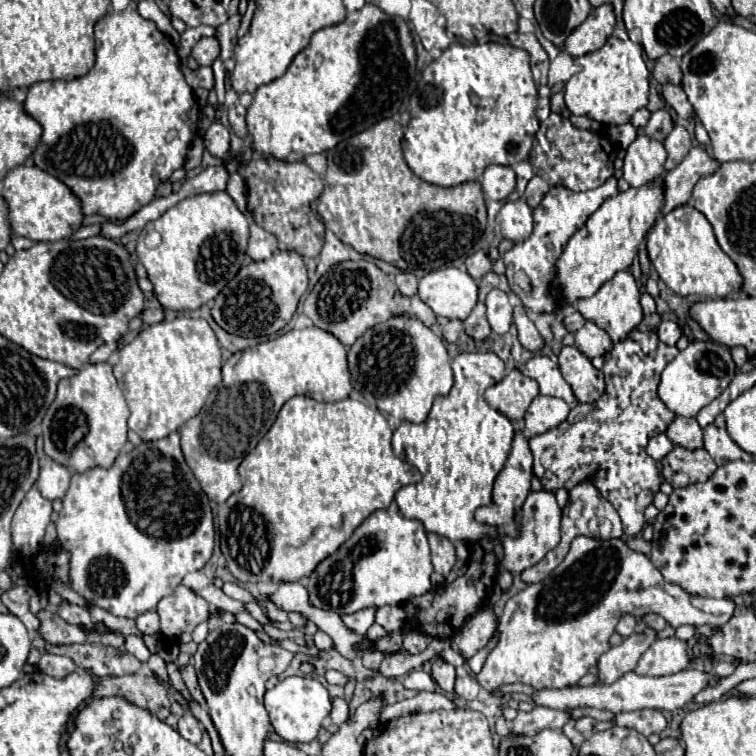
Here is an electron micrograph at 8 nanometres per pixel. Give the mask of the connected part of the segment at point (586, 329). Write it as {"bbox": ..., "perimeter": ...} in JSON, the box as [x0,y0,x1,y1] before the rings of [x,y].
{"bbox":[574,322,612,358],"perimeter":[[[586,322],[574,336],[576,336],[576,348],[588,358],[604,356],[612,350],[610,336],[602,328],[598,328],[594,322]]]}

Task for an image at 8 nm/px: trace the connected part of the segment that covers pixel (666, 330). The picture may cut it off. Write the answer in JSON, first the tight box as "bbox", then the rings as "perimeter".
{"bbox":[658,322,682,346],"perimeter":[[[662,322],[662,324],[658,326],[658,338],[660,338],[664,344],[668,344],[668,346],[674,346],[680,336],[682,336],[682,330],[678,328],[676,322]]]}

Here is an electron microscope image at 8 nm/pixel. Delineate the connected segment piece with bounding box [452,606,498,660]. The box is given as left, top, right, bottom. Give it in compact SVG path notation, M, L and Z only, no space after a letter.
M484 606L482 610L478 610L474 614L474 618L460 630L456 632L454 636L454 642L452 642L452 648L456 652L460 652L466 660L472 658L480 648L486 646L486 642L490 640L490 636L494 634L498 622L496 622L496 616L492 612L492 608Z

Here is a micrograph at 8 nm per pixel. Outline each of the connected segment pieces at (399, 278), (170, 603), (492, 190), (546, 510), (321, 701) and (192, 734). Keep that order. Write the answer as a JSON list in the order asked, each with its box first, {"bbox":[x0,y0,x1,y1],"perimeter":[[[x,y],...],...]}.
[{"bbox":[396,272,418,296],"perimeter":[[[400,272],[400,274],[396,274],[396,286],[398,286],[398,290],[404,294],[404,296],[416,296],[416,292],[418,292],[418,278],[414,276],[414,274],[410,274],[410,272]]]},{"bbox":[156,584,210,642],"perimeter":[[[180,584],[170,596],[158,602],[156,612],[160,614],[160,634],[174,642],[182,632],[190,634],[200,622],[208,620],[210,608],[204,598]]]},{"bbox":[480,164,516,200],"perimeter":[[[494,164],[484,170],[480,184],[482,184],[486,198],[506,200],[508,194],[512,194],[512,190],[516,188],[516,174],[514,174],[512,166]]]},{"bbox":[502,492,562,574],"perimeter":[[[530,492],[520,514],[518,514],[518,522],[520,522],[520,538],[514,540],[510,536],[502,538],[502,546],[504,546],[504,560],[502,560],[502,568],[512,572],[512,574],[520,574],[526,568],[538,564],[552,548],[558,546],[560,542],[560,518],[562,518],[562,510],[556,504],[556,498],[552,492]]]},{"bbox":[264,676,332,744],"perimeter":[[[290,676],[280,680],[272,690],[266,690],[264,706],[268,710],[274,732],[282,736],[282,740],[286,742],[300,744],[300,742],[312,742],[318,736],[318,730],[322,728],[322,720],[330,714],[332,702],[328,690],[316,678]]]},{"bbox":[178,712,202,744],"perimeter":[[[186,712],[180,720],[178,720],[178,732],[192,744],[198,744],[202,740],[202,726],[200,722],[190,714]]]}]

